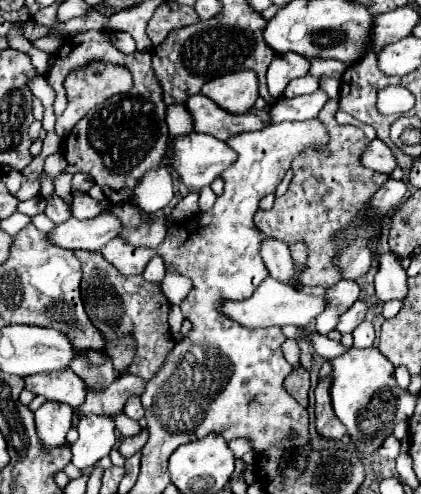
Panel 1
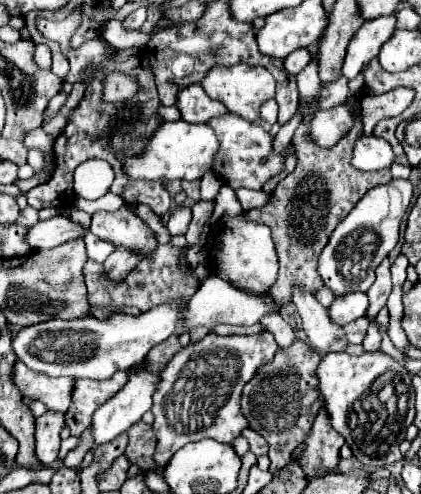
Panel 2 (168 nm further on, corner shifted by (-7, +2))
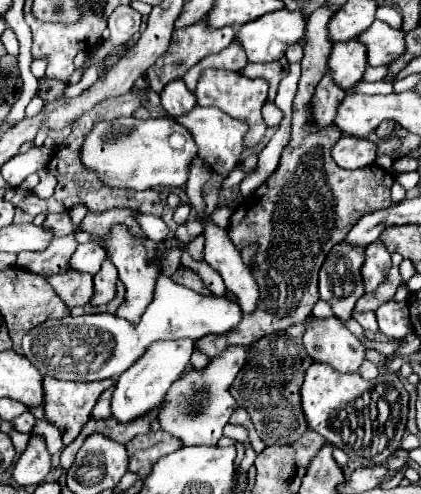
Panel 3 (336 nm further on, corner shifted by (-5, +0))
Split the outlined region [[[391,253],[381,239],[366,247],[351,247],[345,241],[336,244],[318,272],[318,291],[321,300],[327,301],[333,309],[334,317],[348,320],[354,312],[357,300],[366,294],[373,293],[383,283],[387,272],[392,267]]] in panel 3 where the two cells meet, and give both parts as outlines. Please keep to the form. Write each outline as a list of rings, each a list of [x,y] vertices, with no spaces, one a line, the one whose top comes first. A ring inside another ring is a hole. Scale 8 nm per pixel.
[[[381,239],[366,245],[364,264],[360,273],[364,284],[364,295],[373,293],[383,283],[387,272],[392,267],[391,253],[381,242]]]
[[[345,241],[336,244],[318,272],[318,291],[321,300],[327,301],[333,309],[334,317],[348,320],[354,312],[357,300],[364,296],[364,284],[360,269],[364,264],[365,247],[351,247]]]

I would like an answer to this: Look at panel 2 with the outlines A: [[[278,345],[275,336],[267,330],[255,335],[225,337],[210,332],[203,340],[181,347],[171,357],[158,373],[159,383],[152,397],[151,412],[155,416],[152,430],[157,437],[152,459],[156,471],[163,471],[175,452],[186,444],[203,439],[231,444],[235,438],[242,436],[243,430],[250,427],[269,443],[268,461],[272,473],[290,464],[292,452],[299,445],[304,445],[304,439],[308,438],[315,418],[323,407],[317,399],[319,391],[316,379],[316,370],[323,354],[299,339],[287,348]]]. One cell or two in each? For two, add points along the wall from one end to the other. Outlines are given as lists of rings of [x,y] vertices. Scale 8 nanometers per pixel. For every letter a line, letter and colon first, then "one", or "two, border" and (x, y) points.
A: two, border (279, 347), (271, 361), (262, 365), (241, 390), (240, 409), (250, 426)

